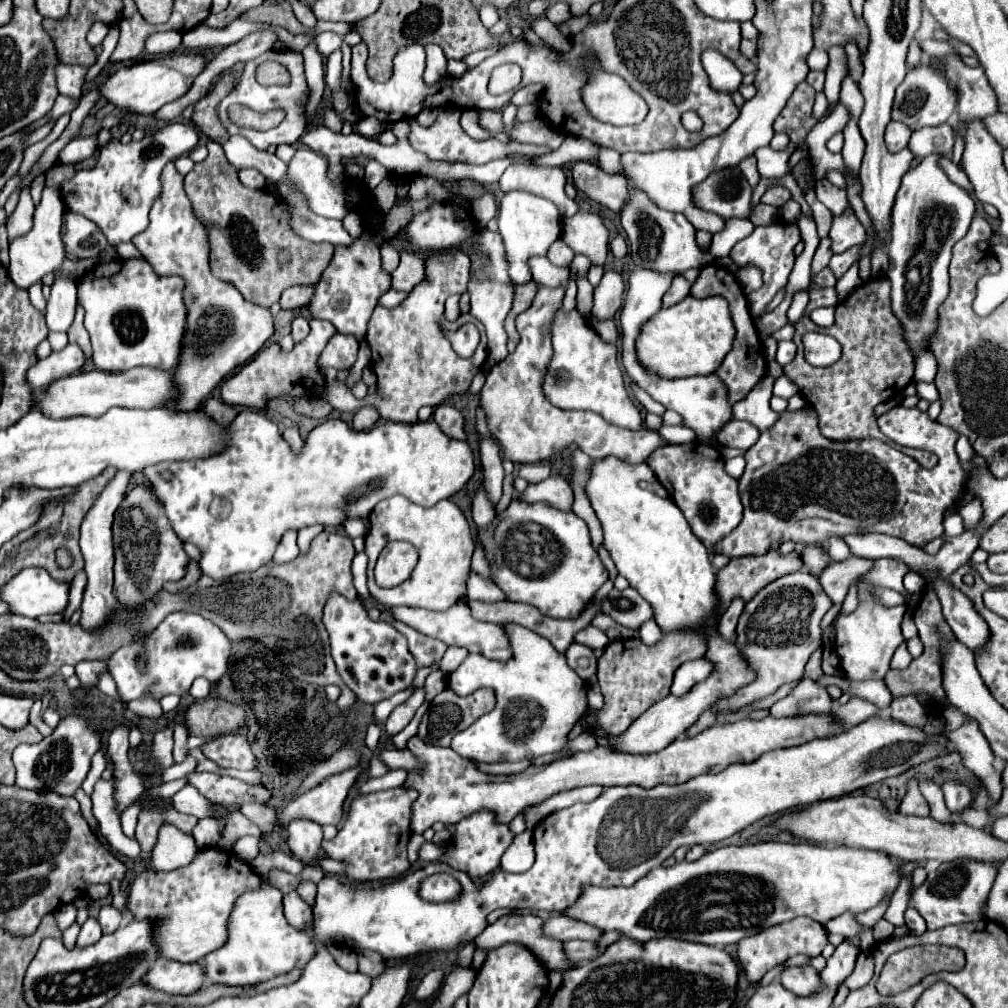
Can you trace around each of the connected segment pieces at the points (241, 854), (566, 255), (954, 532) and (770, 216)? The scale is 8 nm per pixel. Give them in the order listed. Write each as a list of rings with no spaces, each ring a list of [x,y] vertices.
[[[244,836],[237,840],[233,848],[233,853],[238,858],[244,858],[247,861],[254,859],[259,853],[259,837]]]
[[[560,238],[552,244],[548,251],[547,257],[556,266],[569,267],[574,258],[574,252]]]
[[[950,514],[944,518],[944,530],[945,534],[950,534],[950,536],[958,536],[964,532],[964,524],[962,524],[962,518],[960,514]]]
[[[758,204],[750,216],[750,220],[756,224],[756,226],[770,226],[776,218],[776,208],[768,206],[768,204]]]

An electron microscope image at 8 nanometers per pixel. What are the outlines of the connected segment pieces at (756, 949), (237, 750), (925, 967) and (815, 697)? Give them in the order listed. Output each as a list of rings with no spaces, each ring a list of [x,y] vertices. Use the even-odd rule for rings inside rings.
[[[796,918],[796,922],[784,922],[780,926],[772,926],[756,934],[756,938],[744,938],[744,942],[738,942],[738,962],[744,974],[748,976],[748,980],[758,982],[768,970],[772,970],[776,964],[786,962],[790,956],[808,954],[814,958],[822,952],[826,944],[828,944],[828,934],[824,926],[820,926],[812,918]]]
[[[220,736],[212,744],[202,748],[204,756],[216,762],[220,768],[240,768],[240,770],[254,770],[256,756],[252,754],[250,742],[246,736]]]
[[[914,946],[914,948],[904,948],[896,954],[892,954],[882,972],[880,978],[876,982],[876,990],[882,996],[892,996],[892,994],[900,994],[912,986],[916,986],[924,976],[934,974],[934,972],[958,972],[962,970],[966,964],[964,952],[960,948],[950,948],[950,946]]]
[[[802,680],[792,694],[784,700],[776,702],[770,708],[772,716],[788,716],[788,714],[810,714],[810,712],[832,712],[832,698],[826,688],[816,684],[814,680]]]

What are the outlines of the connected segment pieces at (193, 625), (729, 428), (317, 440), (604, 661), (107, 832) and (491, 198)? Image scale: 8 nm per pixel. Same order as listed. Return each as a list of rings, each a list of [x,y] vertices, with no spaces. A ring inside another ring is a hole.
[[[172,612],[152,632],[152,642],[148,642],[148,674],[140,674],[136,670],[136,646],[130,644],[118,648],[110,656],[108,666],[124,704],[128,704],[130,700],[140,698],[144,692],[152,692],[152,696],[158,700],[166,694],[182,696],[200,676],[216,682],[226,672],[230,654],[232,644],[216,624],[194,612]]]
[[[730,420],[718,434],[716,440],[726,448],[744,448],[748,450],[754,446],[760,438],[760,432],[756,426],[744,420]]]
[[[242,410],[242,412],[232,420],[232,426],[230,426],[230,446],[228,446],[222,454],[216,454],[216,456],[212,456],[212,458],[202,458],[202,460],[162,462],[162,464],[156,464],[156,466],[150,466],[148,470],[144,470],[144,474],[146,474],[146,478],[150,480],[156,496],[162,500],[162,504],[164,504],[164,508],[166,508],[166,514],[168,514],[168,518],[170,518],[170,522],[172,522],[174,532],[176,532],[184,542],[192,542],[192,544],[196,544],[196,546],[202,550],[200,568],[202,568],[204,574],[208,574],[208,576],[212,576],[212,578],[216,578],[216,580],[230,578],[230,576],[240,574],[240,572],[252,572],[252,570],[258,570],[260,566],[264,566],[268,560],[272,560],[274,550],[276,550],[276,544],[278,544],[278,540],[282,538],[282,534],[284,534],[288,528],[300,530],[300,528],[312,526],[312,524],[336,526],[336,524],[342,524],[346,518],[354,518],[354,516],[364,516],[364,518],[366,518],[380,500],[390,498],[390,496],[394,496],[394,494],[402,494],[402,496],[410,498],[410,500],[412,500],[414,504],[418,504],[418,506],[432,508],[432,506],[438,504],[440,500],[450,498],[452,494],[456,494],[458,490],[462,490],[464,484],[468,482],[474,472],[474,456],[470,446],[468,446],[468,442],[446,436],[434,420],[414,422],[414,424],[384,422],[384,424],[374,426],[372,430],[356,432],[356,430],[350,430],[342,420],[338,420],[338,418],[328,418],[324,424],[320,424],[318,428],[314,428],[314,430],[310,432],[302,454],[294,456],[292,450],[290,450],[290,446],[288,446],[288,444],[284,442],[284,438],[280,436],[278,426],[276,426],[274,422],[270,422],[268,418],[264,418],[262,414],[254,414],[254,412],[248,412],[248,410]],[[302,464],[306,464],[308,470],[302,470]],[[164,470],[172,474],[170,480],[164,480],[164,478],[162,478],[162,472],[164,472]]]
[[[698,632],[664,634],[656,646],[642,646],[640,638],[620,638],[604,648],[598,660],[598,682],[604,694],[604,708],[596,710],[598,726],[610,734],[624,734],[630,724],[648,710],[648,706],[670,694],[676,668],[684,662],[702,658],[706,652],[706,638]]]
[[[98,780],[96,788],[92,793],[92,804],[94,804],[94,816],[100,824],[102,836],[108,840],[108,844],[126,854],[138,858],[142,854],[140,844],[134,838],[128,838],[120,828],[120,814],[116,810],[116,780]]]
[[[486,194],[480,200],[476,200],[472,204],[474,208],[474,220],[480,228],[484,228],[494,216],[496,216],[496,196],[494,194]]]

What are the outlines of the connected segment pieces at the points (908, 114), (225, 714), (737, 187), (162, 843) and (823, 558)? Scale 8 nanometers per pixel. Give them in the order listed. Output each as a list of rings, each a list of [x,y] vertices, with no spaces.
[[[922,62],[918,68],[908,70],[904,82],[896,88],[896,100],[892,108],[892,120],[904,122],[910,130],[920,130],[924,126],[944,124],[956,108],[956,92],[948,86],[946,78],[932,70],[928,62]]]
[[[206,698],[186,708],[184,724],[190,736],[216,736],[220,732],[246,728],[248,718],[244,708],[234,702],[222,698]]]
[[[738,166],[714,170],[692,190],[692,202],[708,212],[726,218],[748,218],[752,188]]]
[[[162,824],[158,842],[150,852],[150,870],[170,872],[188,866],[198,852],[200,848],[190,834],[182,832],[174,824]]]
[[[806,546],[806,548],[804,548],[804,566],[806,566],[812,574],[820,576],[820,572],[822,572],[828,564],[830,564],[830,558],[828,558],[828,554],[826,554],[826,550],[824,550],[822,546]]]

